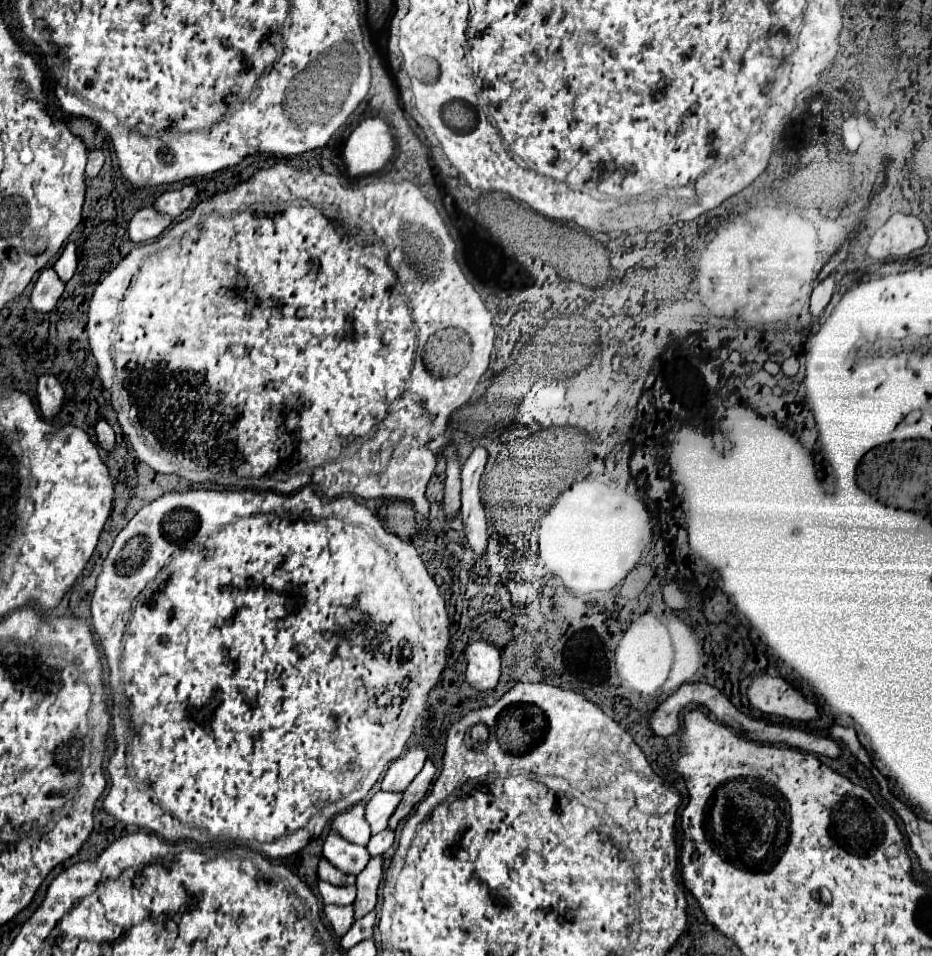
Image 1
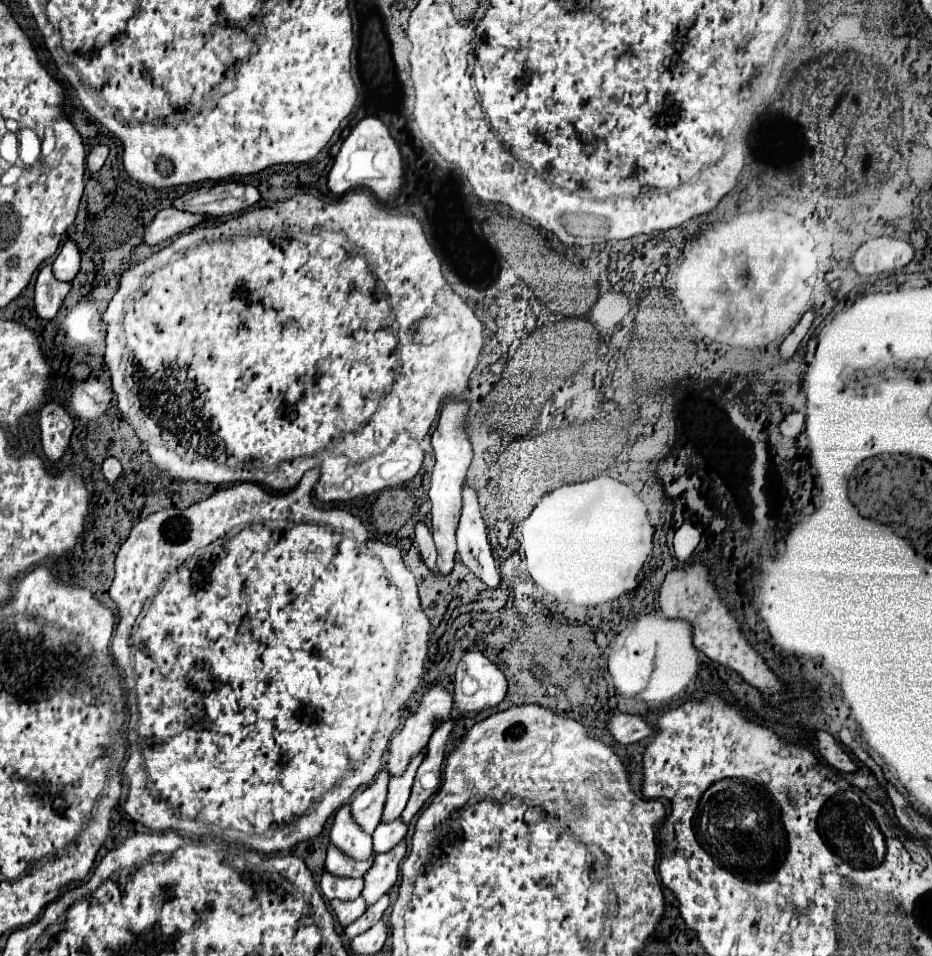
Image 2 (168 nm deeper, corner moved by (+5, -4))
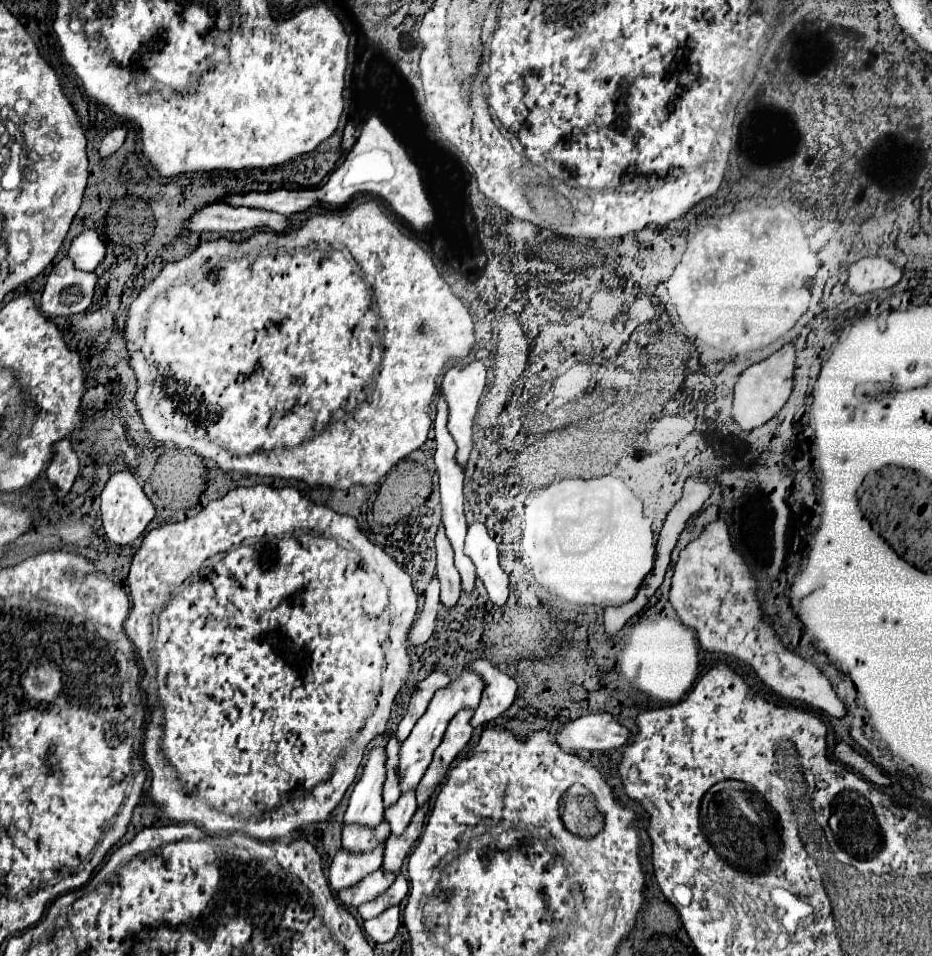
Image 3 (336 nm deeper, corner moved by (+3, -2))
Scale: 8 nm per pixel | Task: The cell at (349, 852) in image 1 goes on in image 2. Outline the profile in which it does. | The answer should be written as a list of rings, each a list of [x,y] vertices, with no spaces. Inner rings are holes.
[[[345,804],[337,810],[335,822],[331,828],[331,844],[339,850],[345,850],[351,858],[367,858],[373,850],[371,834],[367,834],[351,816],[351,806]]]

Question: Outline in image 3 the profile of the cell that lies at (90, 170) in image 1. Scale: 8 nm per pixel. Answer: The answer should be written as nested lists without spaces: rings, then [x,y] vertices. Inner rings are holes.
[[[121,126],[121,128],[115,128],[115,130],[111,130],[105,138],[103,138],[103,142],[101,142],[101,148],[99,148],[99,156],[101,158],[107,158],[107,156],[111,156],[121,144],[123,144],[123,140],[125,140],[125,134],[127,134],[127,130],[125,130],[125,126]]]

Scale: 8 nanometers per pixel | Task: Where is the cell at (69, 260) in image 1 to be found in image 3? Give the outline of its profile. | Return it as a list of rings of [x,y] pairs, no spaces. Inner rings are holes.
[[[85,230],[81,232],[69,246],[67,258],[73,260],[75,268],[85,270],[85,272],[93,272],[97,268],[97,264],[103,260],[105,256],[105,244],[101,242],[99,234],[95,230]]]

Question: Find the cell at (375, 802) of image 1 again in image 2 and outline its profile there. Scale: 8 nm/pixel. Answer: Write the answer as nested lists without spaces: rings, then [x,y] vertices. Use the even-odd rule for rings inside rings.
[[[427,746],[409,760],[409,766],[405,768],[405,772],[401,776],[391,776],[383,822],[389,822],[389,818],[399,818],[401,816],[401,812],[403,812],[407,800],[409,800],[409,794],[411,794],[415,772],[417,772],[417,768],[419,768],[419,764],[423,762],[425,756],[427,756]]]

